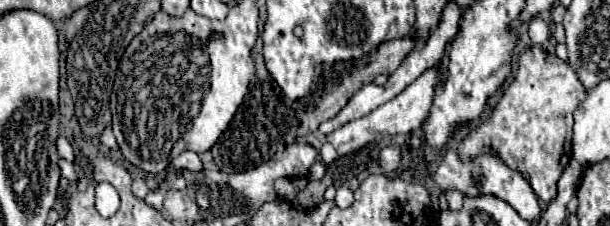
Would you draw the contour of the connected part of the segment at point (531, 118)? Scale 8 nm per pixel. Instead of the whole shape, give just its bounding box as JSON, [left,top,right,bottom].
[457,46,587,202]

